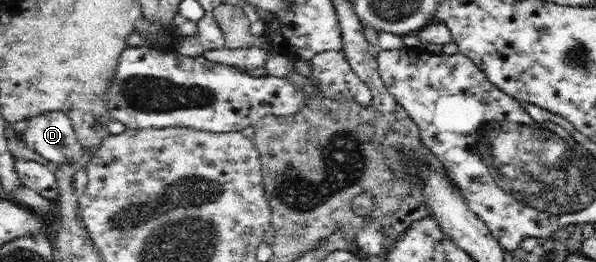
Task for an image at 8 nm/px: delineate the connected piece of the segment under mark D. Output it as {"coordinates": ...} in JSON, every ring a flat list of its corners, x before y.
{"coordinates":[[62,110,31,117,24,131,24,142,52,167,75,163,85,152,76,138,70,118]]}

